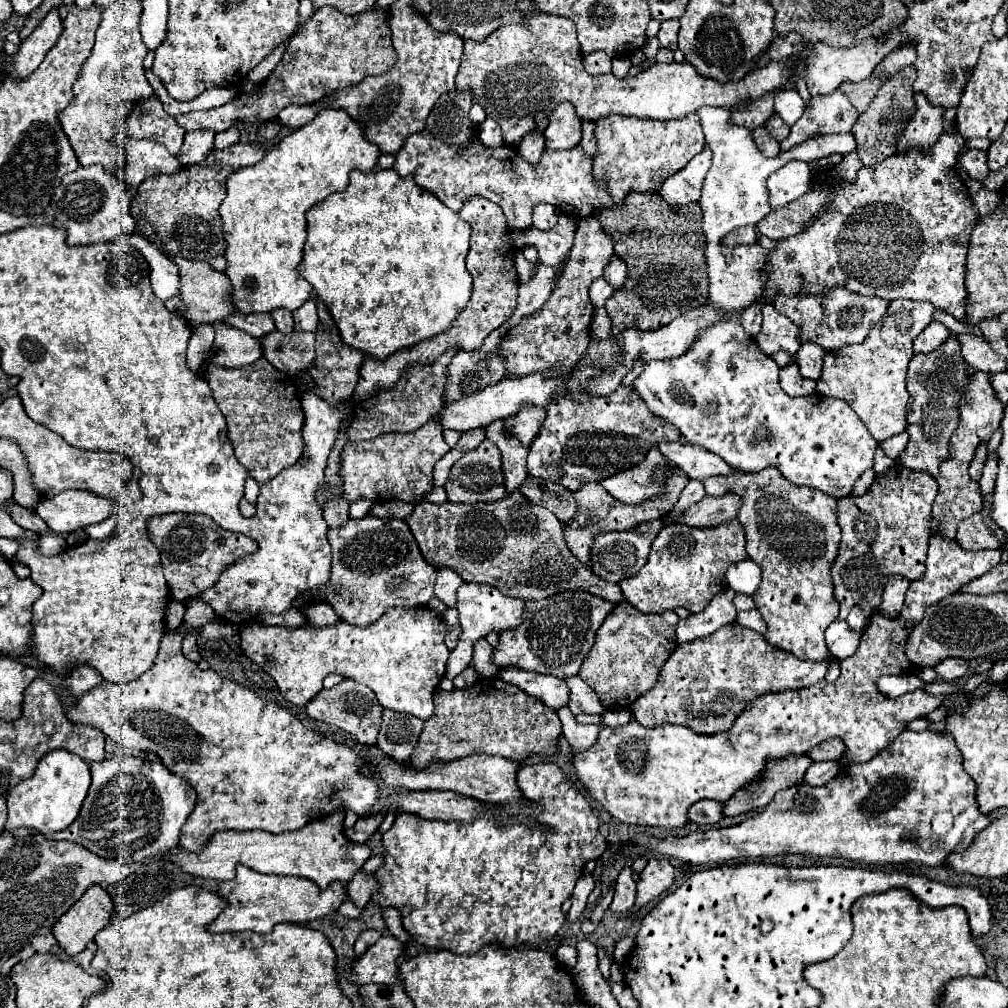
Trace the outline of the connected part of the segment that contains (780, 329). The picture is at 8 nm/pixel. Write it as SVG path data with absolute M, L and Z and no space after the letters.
M766 304L762 308L764 320L762 320L762 330L754 336L758 348L766 354L772 356L778 350L786 350L796 354L800 342L798 342L798 328L782 314L778 314L772 304Z

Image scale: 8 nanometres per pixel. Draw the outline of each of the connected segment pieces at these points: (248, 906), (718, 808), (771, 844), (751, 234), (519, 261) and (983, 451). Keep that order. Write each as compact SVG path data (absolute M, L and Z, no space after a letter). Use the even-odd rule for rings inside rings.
M238 866L236 878L222 882L216 892L228 902L228 906L212 924L208 924L208 932L252 930L260 934L268 934L280 922L304 924L308 920L332 914L338 910L346 894L340 882L332 882L326 890L318 890L318 886L314 886L314 882L310 882L308 878L260 874L256 870L250 870L248 866Z
M700 800L690 808L690 822L708 826L722 820L722 804L716 800Z
M904 730L886 750L876 754L870 762L858 766L844 766L836 778L824 786L798 786L780 790L774 802L766 806L762 814L750 818L738 826L712 828L704 832L692 832L682 838L654 838L638 834L636 842L664 856L674 856L690 864L724 864L732 858L768 858L776 854L806 854L806 856L836 856L856 860L864 864L902 864L916 862L924 866L946 866L946 858L952 852L964 852L974 836L984 830L990 820L978 810L974 796L974 782L962 768L962 754L958 754L950 734L940 732L912 732ZM936 812L952 812L954 826L944 836L932 832L932 816Z
M744 226L728 234L728 244L754 244L756 242L756 228Z
M518 256L518 258L516 258L516 270L518 270L518 278L520 278L520 282L528 282L528 280L534 276L536 264L526 262L524 256Z
M982 442L978 448L976 448L976 454L974 454L974 460L972 460L972 466L970 466L970 476L974 480L980 480L982 476L982 468L984 468L984 462L986 462L986 456L988 456L988 448L986 448L986 442Z

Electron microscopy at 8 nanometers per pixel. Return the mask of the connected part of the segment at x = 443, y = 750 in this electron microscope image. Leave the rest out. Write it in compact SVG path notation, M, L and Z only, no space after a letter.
M478 678L474 686L464 690L436 690L434 714L424 722L424 730L410 756L410 764L418 770L428 766L430 760L454 760L476 754L504 756L522 762L530 756L558 754L558 740L562 734L560 718L530 698L530 694L502 682L500 678Z

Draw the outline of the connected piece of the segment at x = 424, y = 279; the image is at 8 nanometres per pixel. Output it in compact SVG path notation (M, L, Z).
M392 168L370 174L354 170L348 188L312 206L306 220L308 238L300 268L328 306L344 344L384 360L398 350L438 336L466 306L472 292L472 276L464 264L470 226L430 192L418 188L412 178L402 180Z

